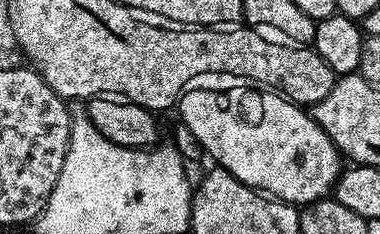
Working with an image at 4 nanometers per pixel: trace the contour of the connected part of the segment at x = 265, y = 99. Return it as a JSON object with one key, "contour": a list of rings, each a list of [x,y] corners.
{"contour":[[[236,84],[233,90],[195,90],[189,88],[180,95],[178,99],[178,115],[179,121],[186,124],[186,128],[190,128],[190,132],[194,132],[194,136],[198,136],[198,140],[202,144],[205,155],[210,159],[213,158],[215,165],[221,170],[229,170],[239,182],[251,186],[252,189],[261,191],[271,197],[279,198],[282,202],[291,202],[297,207],[303,208],[310,202],[316,202],[319,198],[327,198],[333,193],[336,180],[342,173],[342,155],[336,149],[336,145],[330,140],[330,136],[326,136],[326,132],[322,132],[322,128],[312,119],[311,113],[303,105],[295,102],[289,102],[283,94],[273,92],[267,88],[248,88],[252,90],[243,90],[243,85]]]}

